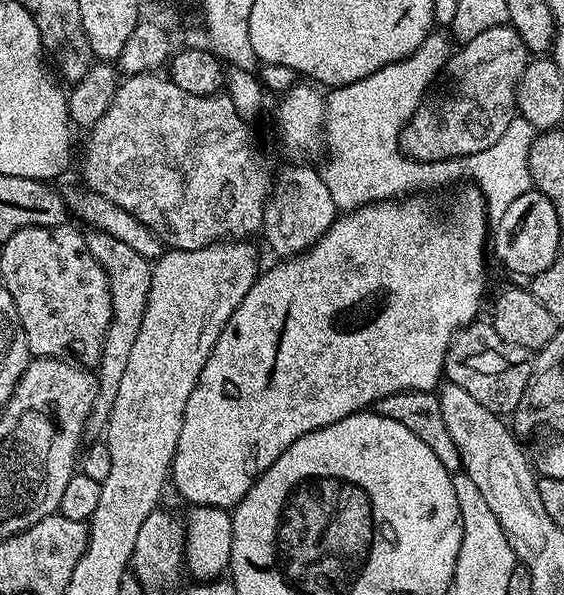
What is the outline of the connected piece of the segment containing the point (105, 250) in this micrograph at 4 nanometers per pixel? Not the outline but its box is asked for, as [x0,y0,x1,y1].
[85,231,152,431]

